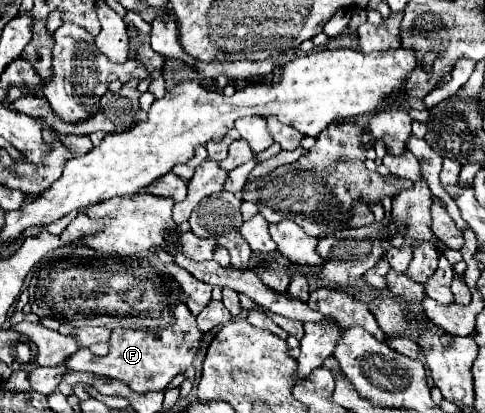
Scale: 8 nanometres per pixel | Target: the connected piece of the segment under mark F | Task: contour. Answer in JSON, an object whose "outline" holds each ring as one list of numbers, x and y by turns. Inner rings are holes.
{"outline":[[179,304,173,312,173,322,165,330,115,328,111,333,109,340,111,350,107,356,101,358,91,354,89,348,81,348,67,360,67,366,71,370,83,370,93,374,103,374,107,378,117,378,135,392,165,390,167,384,177,374,185,374,185,370,193,364,201,340,203,340,203,332,199,332,195,316,189,312,185,304]]}

